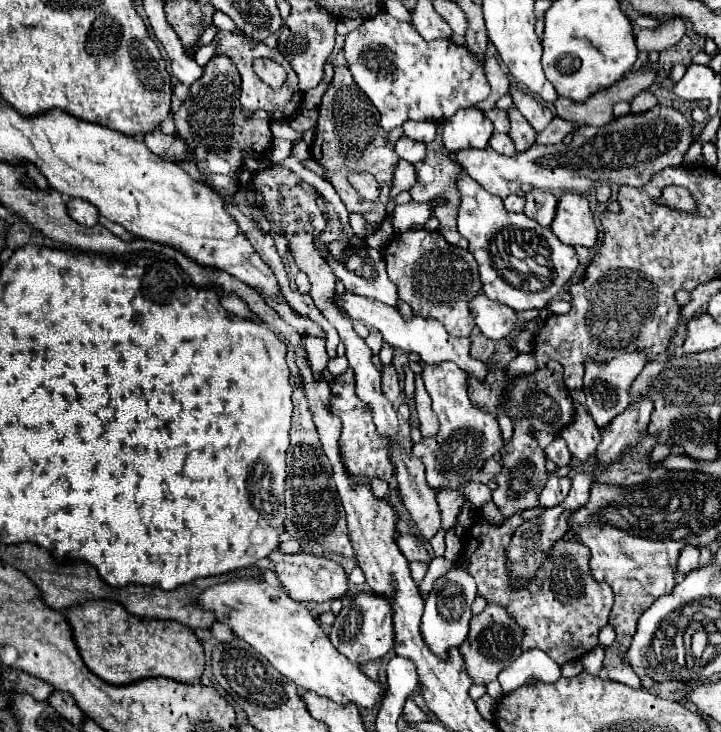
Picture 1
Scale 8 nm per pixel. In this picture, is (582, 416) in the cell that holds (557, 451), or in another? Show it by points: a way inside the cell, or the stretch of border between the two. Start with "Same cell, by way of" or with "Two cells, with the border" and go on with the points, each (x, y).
Two cells, with the border (557, 467), (569, 466), (571, 462), (570, 449), (568, 448), (566, 441), (559, 435)

